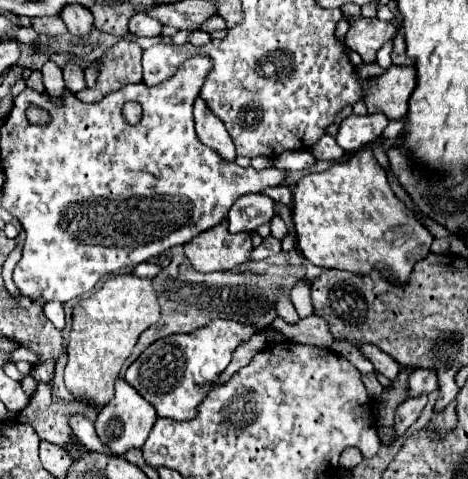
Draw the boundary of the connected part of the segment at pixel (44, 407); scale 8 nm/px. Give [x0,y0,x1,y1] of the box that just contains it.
[17,380,98,448]

